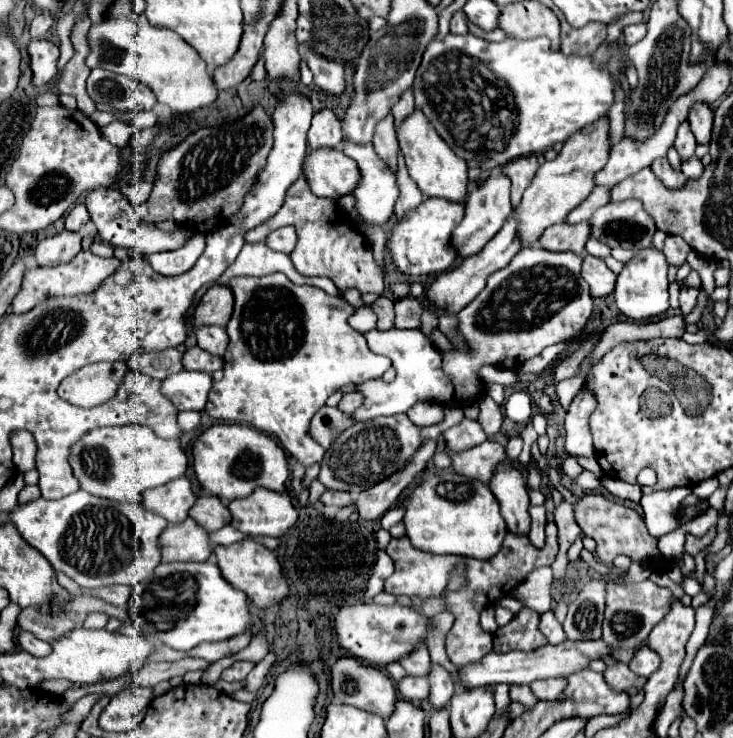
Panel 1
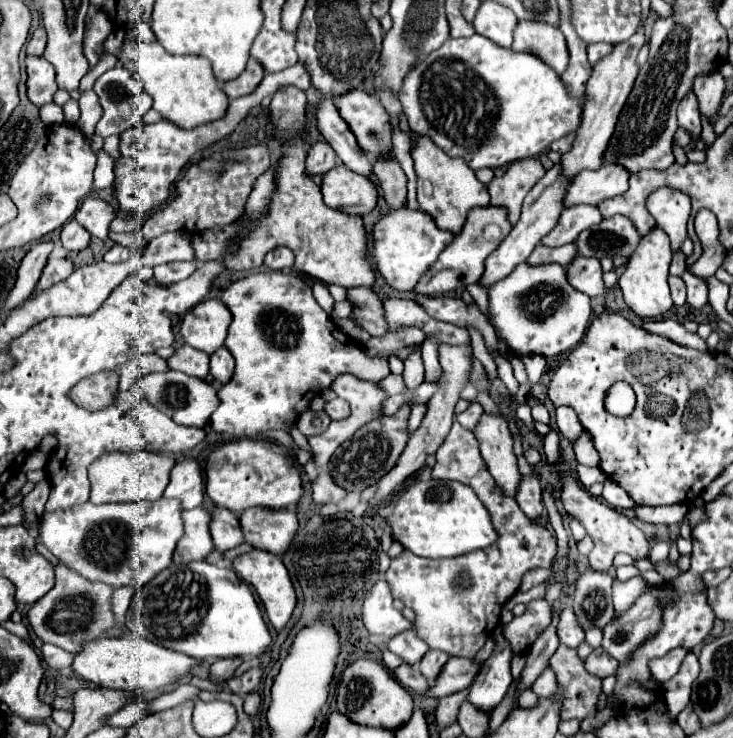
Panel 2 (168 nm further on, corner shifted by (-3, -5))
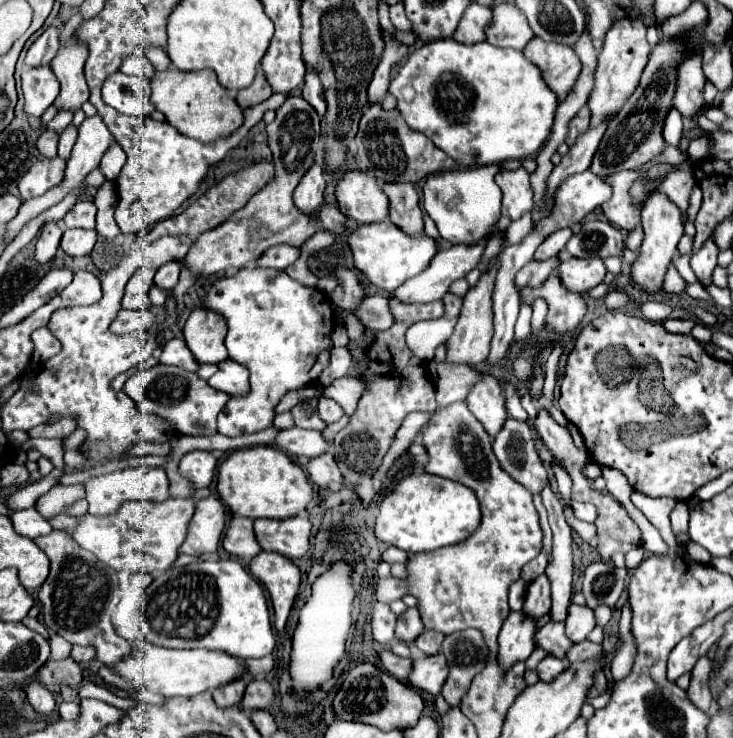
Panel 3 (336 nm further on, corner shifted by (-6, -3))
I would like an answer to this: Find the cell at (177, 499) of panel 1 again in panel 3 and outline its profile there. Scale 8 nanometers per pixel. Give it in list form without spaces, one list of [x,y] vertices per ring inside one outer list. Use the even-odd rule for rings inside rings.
[[[207,450],[187,452],[179,462],[179,474],[191,484],[191,488],[207,488],[213,480],[217,460]]]

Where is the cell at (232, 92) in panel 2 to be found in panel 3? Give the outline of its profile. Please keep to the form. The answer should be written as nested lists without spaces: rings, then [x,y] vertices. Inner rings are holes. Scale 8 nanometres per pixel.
[[[257,70],[257,76],[255,76],[253,84],[249,88],[239,90],[237,96],[235,96],[235,100],[237,100],[237,104],[241,108],[249,108],[249,106],[255,106],[255,104],[267,100],[271,94],[273,94],[273,90],[271,90],[271,86],[269,86],[263,70]]]

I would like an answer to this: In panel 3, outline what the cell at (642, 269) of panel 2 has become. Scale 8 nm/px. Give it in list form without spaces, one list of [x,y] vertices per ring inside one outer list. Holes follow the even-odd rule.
[[[653,192],[641,212],[641,224],[645,230],[645,238],[639,248],[637,260],[631,264],[631,278],[647,294],[659,294],[663,290],[663,278],[667,274],[667,268],[677,252],[677,242],[683,236],[681,212],[673,202],[667,200],[667,196],[663,196],[661,192]]]

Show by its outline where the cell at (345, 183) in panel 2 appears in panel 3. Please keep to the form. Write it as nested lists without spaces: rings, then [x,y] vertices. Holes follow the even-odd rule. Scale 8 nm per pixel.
[[[349,170],[337,182],[339,210],[361,224],[381,222],[389,216],[389,200],[377,180],[361,170]]]

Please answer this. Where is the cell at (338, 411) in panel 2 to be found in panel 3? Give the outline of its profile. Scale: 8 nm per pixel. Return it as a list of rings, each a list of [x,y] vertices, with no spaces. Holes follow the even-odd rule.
[[[325,396],[319,398],[319,416],[321,416],[327,424],[337,422],[343,414],[345,414],[343,408],[341,408],[335,400],[329,400],[329,398],[325,398]]]

